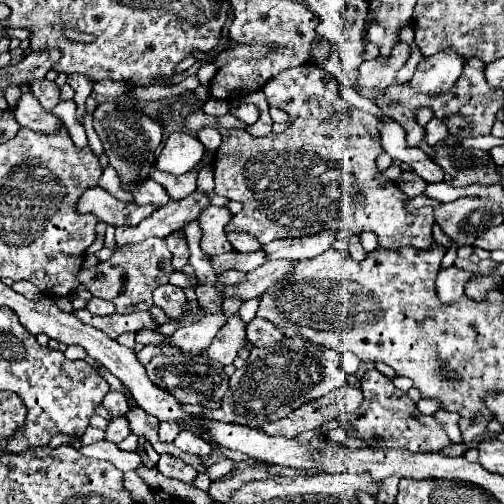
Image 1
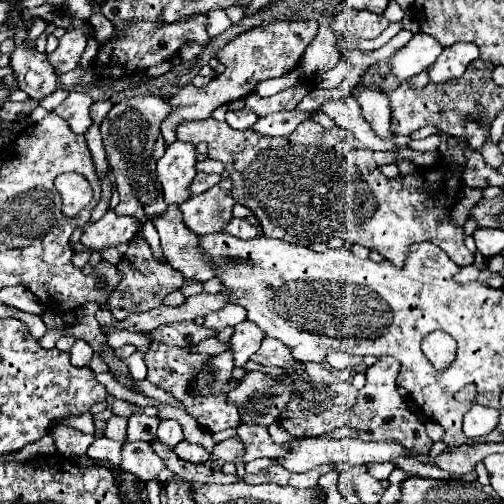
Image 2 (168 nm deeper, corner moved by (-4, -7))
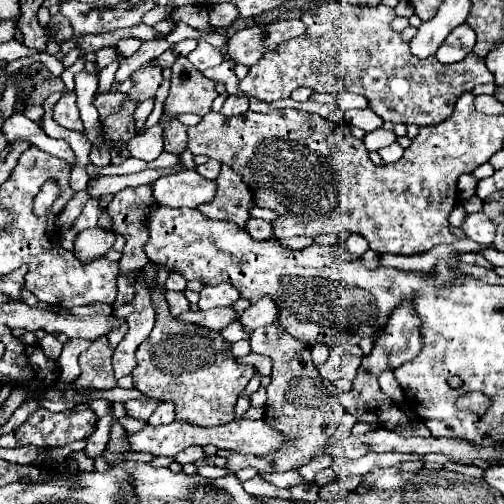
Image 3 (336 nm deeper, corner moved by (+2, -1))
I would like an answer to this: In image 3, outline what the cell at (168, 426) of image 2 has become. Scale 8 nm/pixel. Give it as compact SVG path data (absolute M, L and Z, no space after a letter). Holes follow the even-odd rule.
M160 402L160 406L156 408L156 412L150 416L148 424L150 426L162 426L162 424L168 424L168 422L174 422L174 404L172 402Z

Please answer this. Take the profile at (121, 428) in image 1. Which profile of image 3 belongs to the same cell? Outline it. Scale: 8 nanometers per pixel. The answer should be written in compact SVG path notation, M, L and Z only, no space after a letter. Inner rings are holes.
M144 398L144 400L128 400L126 402L126 414L130 418L146 422L154 414L156 406L158 406L158 400L148 400L148 398Z

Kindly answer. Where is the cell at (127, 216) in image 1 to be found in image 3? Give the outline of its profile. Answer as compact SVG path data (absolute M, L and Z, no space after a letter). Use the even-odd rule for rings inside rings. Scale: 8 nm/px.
M100 226L96 228L86 228L78 232L76 242L74 242L74 254L82 262L92 262L94 258L104 256L116 240L116 234L112 230L104 230Z

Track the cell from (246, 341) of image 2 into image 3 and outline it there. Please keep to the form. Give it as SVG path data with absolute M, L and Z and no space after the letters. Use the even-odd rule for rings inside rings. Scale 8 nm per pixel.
M264 296L264 298L260 298L258 304L250 306L250 308L240 316L240 324L242 324L242 328L244 328L246 332L252 332L252 330L256 330L256 328L260 328L260 326L274 324L274 322L276 322L276 314L278 314L276 304L274 304L268 296Z

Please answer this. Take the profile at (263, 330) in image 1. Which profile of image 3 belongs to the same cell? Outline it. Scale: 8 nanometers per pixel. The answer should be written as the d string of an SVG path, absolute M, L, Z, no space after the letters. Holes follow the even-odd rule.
M270 324L270 326L264 326L250 334L250 348L256 354L264 354L264 356L272 358L272 364L274 364L272 376L270 376L272 382L266 388L268 402L264 406L264 420L278 432L290 436L290 440L294 440L294 442L290 442L282 452L266 456L266 458L240 456L240 454L232 452L226 468L232 474L236 474L238 470L248 468L248 466L258 468L259 473L288 472L288 470L298 470L300 466L312 462L312 458L328 454L330 450L326 450L326 442L338 428L346 410L334 394L336 386L330 380L322 378L318 374L316 366L312 364L308 346L300 344L294 336L280 330L278 326Z

